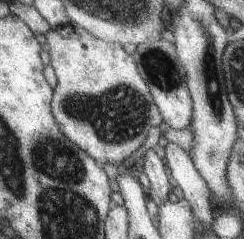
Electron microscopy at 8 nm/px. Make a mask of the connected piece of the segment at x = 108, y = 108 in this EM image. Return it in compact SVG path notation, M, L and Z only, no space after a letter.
M79 25L52 28L45 35L51 48L51 64L58 77L53 107L63 133L73 139L91 159L99 163L121 165L123 159L143 145L149 131L163 123L162 113L151 95L150 85L138 69L134 54L122 44L101 40Z

